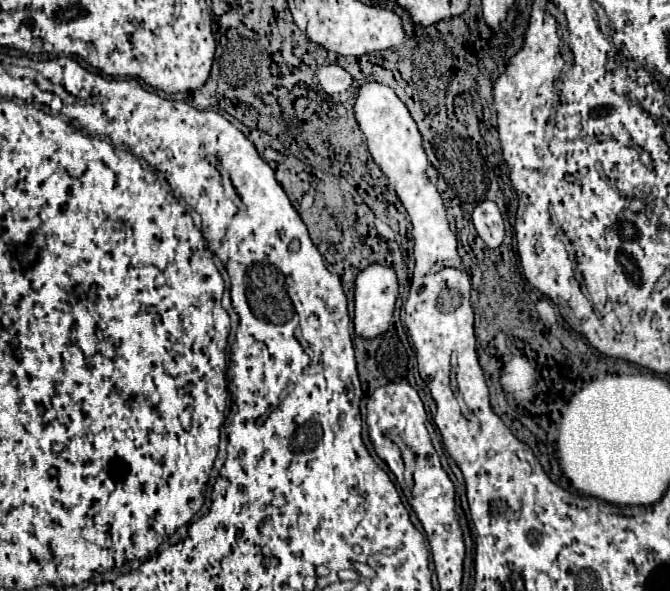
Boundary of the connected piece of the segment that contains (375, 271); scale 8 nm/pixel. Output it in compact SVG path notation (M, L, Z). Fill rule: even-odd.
M370 265L364 271L360 271L360 275L356 277L356 297L354 297L354 307L356 307L354 331L356 331L356 335L360 335L364 339L374 339L374 337L386 333L386 329L392 323L396 297L398 297L398 279L396 279L394 269L382 267L382 265Z

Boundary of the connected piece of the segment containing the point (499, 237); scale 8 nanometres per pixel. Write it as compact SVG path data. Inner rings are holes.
M482 201L472 213L474 227L484 243L492 249L500 247L504 241L504 221L498 205L494 201Z

